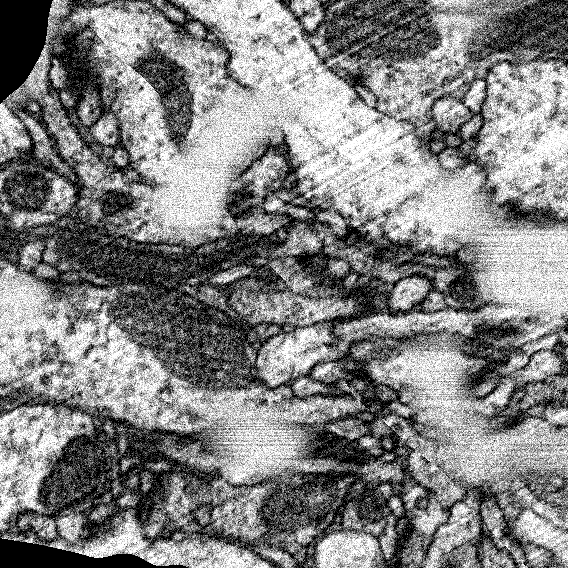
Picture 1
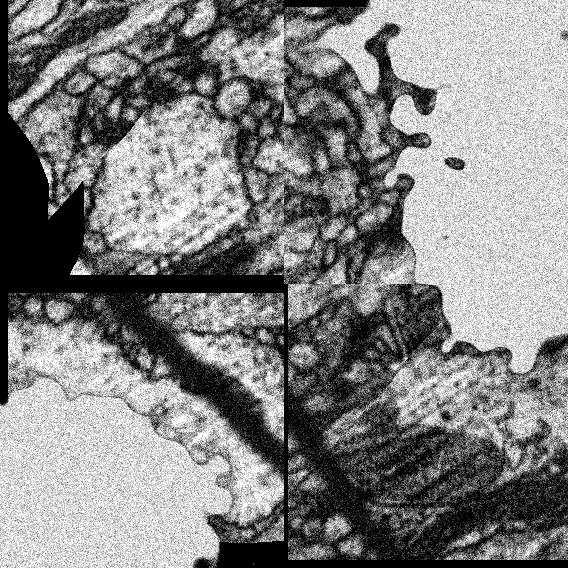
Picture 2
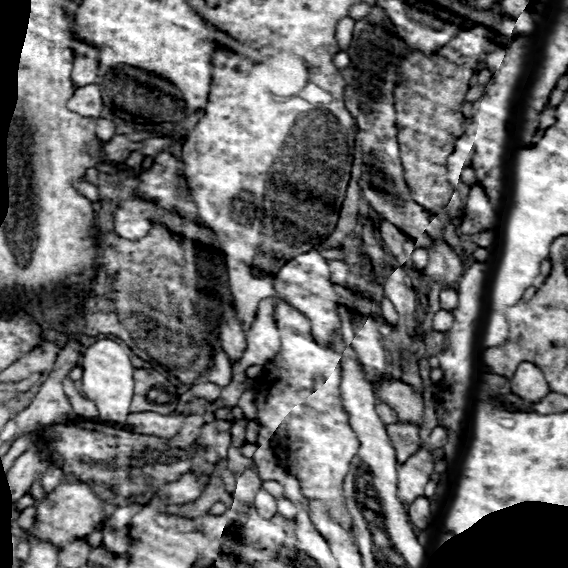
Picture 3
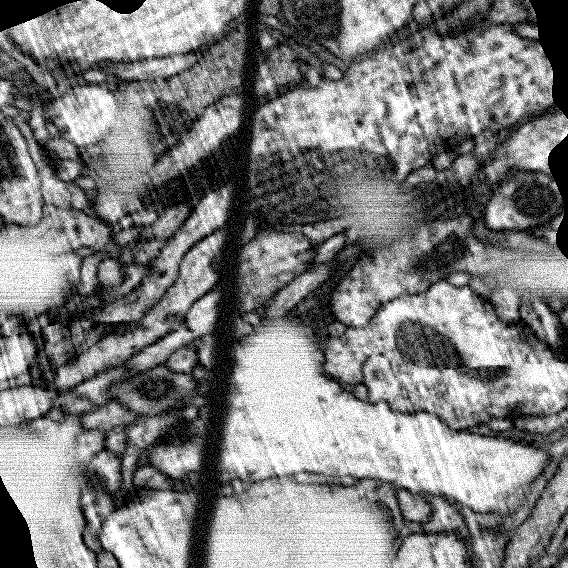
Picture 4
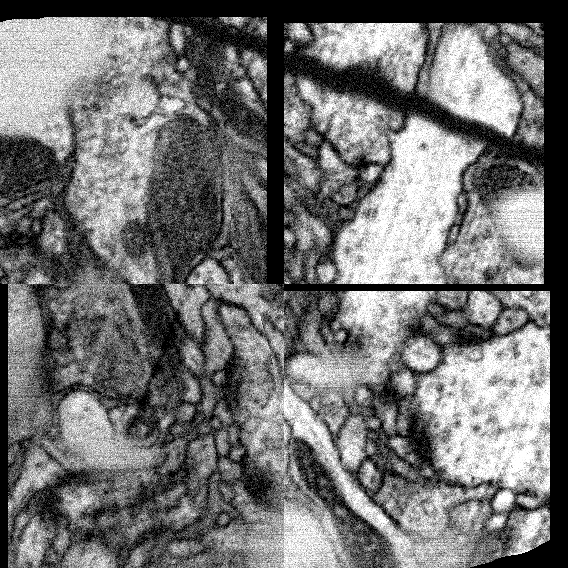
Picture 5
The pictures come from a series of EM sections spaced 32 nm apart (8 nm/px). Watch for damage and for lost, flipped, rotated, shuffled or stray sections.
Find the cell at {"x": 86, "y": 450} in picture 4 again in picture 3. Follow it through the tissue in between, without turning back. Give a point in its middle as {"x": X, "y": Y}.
{"x": 419, "y": 511}

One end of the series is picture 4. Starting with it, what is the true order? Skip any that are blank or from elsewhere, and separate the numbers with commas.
4, 1, 2, 5, 3

